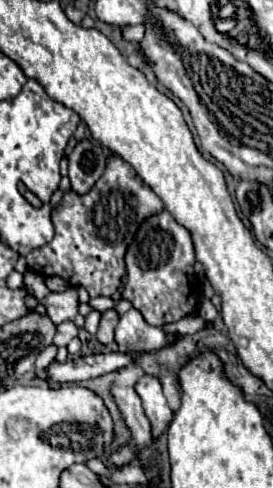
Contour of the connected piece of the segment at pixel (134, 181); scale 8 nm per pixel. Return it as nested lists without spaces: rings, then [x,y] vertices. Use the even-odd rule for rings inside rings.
[[[111,153],[103,177],[89,193],[79,195],[75,191],[67,191],[63,195],[51,215],[55,225],[53,241],[33,249],[27,255],[27,265],[43,277],[59,275],[61,279],[71,281],[71,287],[81,285],[91,297],[113,297],[127,275],[123,257],[127,253],[127,245],[135,239],[135,229],[139,229],[147,217],[161,211],[163,203],[153,189],[145,185],[127,161],[123,161],[117,153]]]

